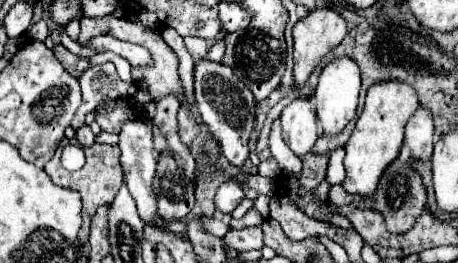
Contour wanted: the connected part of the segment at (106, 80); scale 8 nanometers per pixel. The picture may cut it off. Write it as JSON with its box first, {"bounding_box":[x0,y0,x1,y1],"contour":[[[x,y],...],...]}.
{"bounding_box":[71,63,137,131],"contour":[[[103,63],[103,65],[95,65],[95,67],[89,67],[81,77],[79,77],[79,83],[81,83],[81,91],[83,91],[83,103],[81,107],[77,109],[73,121],[71,121],[71,127],[77,131],[83,123],[85,123],[85,115],[89,111],[93,111],[101,101],[105,99],[117,99],[121,95],[125,97],[133,97],[137,87],[133,83],[125,83],[119,79],[117,75],[117,69],[113,63]]]}

